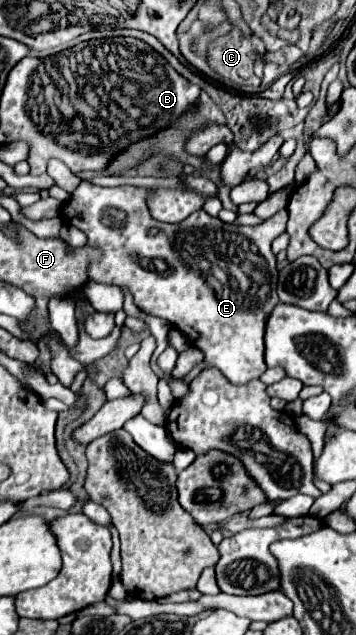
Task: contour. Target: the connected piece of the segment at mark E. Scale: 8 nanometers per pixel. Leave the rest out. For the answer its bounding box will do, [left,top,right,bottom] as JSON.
[63,180,287,384]

